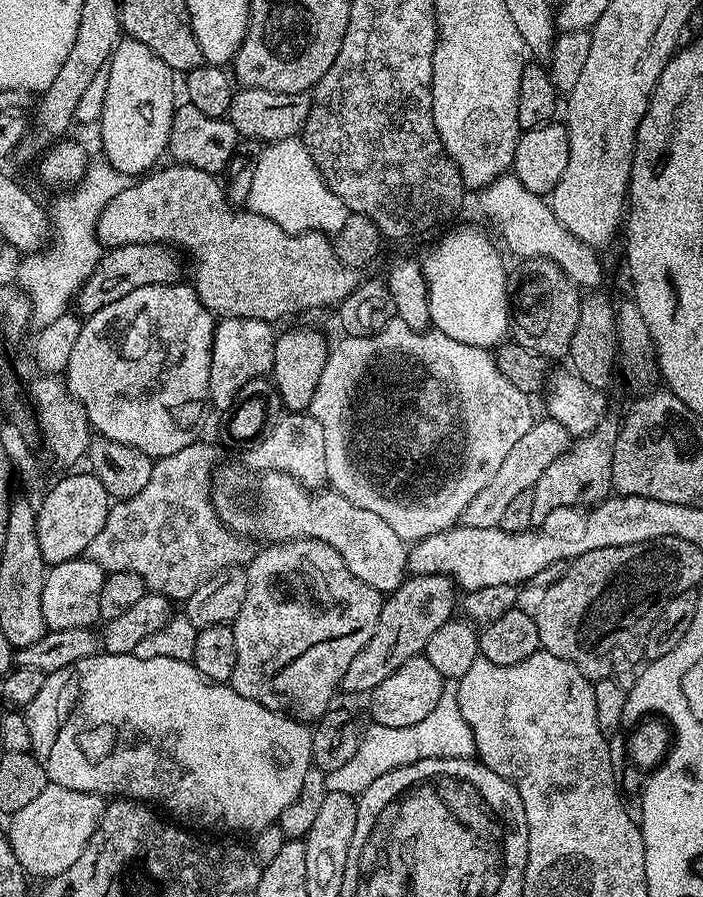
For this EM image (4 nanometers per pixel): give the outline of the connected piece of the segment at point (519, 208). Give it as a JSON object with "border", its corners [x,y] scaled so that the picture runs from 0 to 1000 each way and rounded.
{"border":[[[731,194],[710,196],[703,204],[681,211],[680,219],[684,239],[700,245],[701,252],[711,258],[711,263],[717,266],[716,275],[723,275],[731,284],[740,285],[734,288],[785,290],[808,307],[808,311],[821,322],[852,322],[848,320],[858,314],[859,305],[853,301],[849,282],[799,253],[784,226],[775,220],[761,219],[758,214],[748,212]]]}

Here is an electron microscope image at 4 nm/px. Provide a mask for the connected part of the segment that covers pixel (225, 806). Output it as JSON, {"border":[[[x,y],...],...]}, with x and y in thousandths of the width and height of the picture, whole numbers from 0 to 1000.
{"border":[[[138,729],[117,734],[117,738],[64,753],[60,769],[54,769],[54,778],[48,778],[38,787],[37,802],[46,828],[44,839],[60,854],[60,858],[65,858],[73,873],[94,876],[94,881],[134,883],[149,890],[186,890],[201,894],[228,892],[229,899],[240,905],[238,909],[252,910],[245,911],[252,915],[263,914],[256,915],[263,920],[319,919],[324,928],[371,928],[378,921],[394,918],[401,903],[407,903],[407,899],[413,899],[413,894],[424,890],[424,881],[430,881],[430,871],[435,868],[435,858],[445,855],[444,818],[437,806],[378,792],[378,787],[356,783],[356,778],[344,778],[344,774],[339,774],[323,761],[303,763],[290,757],[284,748],[266,736],[196,734],[191,729]]]}

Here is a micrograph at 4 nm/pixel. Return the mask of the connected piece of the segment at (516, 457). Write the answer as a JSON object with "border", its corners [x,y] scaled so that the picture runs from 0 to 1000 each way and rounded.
{"border":[[[782,466],[772,467],[764,467],[754,475],[754,479],[750,479],[748,484],[727,498],[725,504],[714,514],[708,528],[703,528],[703,533],[697,534],[696,540],[663,564],[657,576],[659,588],[710,589],[714,575],[725,560],[744,547],[757,546],[757,543],[765,537],[765,533],[771,533],[777,520],[782,520],[782,515],[788,515],[801,504],[808,503],[811,487],[804,477]]]}

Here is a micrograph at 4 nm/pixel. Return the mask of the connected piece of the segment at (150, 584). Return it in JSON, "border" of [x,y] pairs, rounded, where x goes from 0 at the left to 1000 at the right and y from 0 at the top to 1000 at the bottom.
{"border":[[[284,493],[267,495],[253,502],[253,506],[226,509],[216,518],[208,542],[202,542],[202,546],[196,546],[196,551],[191,551],[183,557],[165,557],[155,565],[145,591],[139,591],[134,604],[128,604],[124,623],[132,624],[149,639],[196,640],[206,657],[225,660],[245,671],[266,669],[267,664],[276,662],[276,658],[282,658],[282,653],[287,653],[287,649],[306,638],[331,630],[341,631],[357,624],[360,612],[353,612],[354,608],[326,593],[319,583],[307,576],[307,571],[302,567],[302,554],[296,550],[297,535],[296,504]]]}

